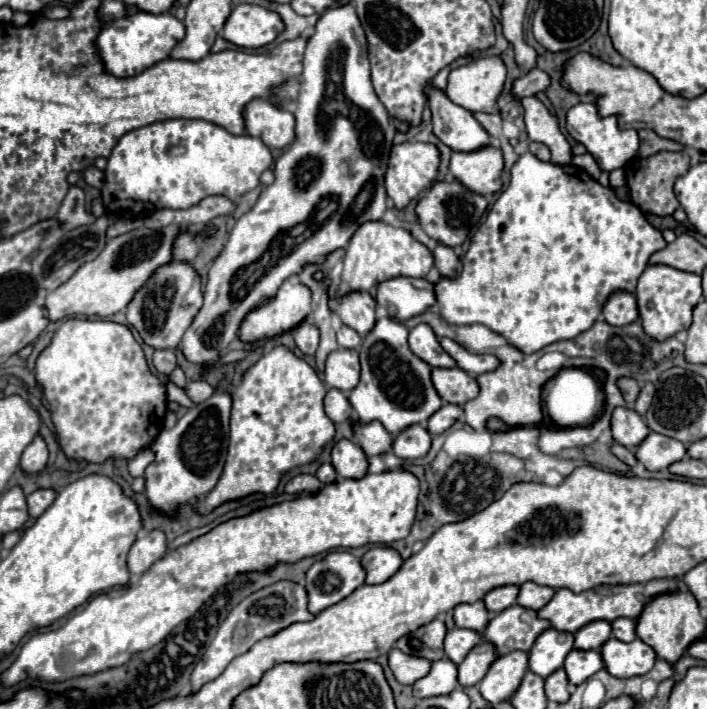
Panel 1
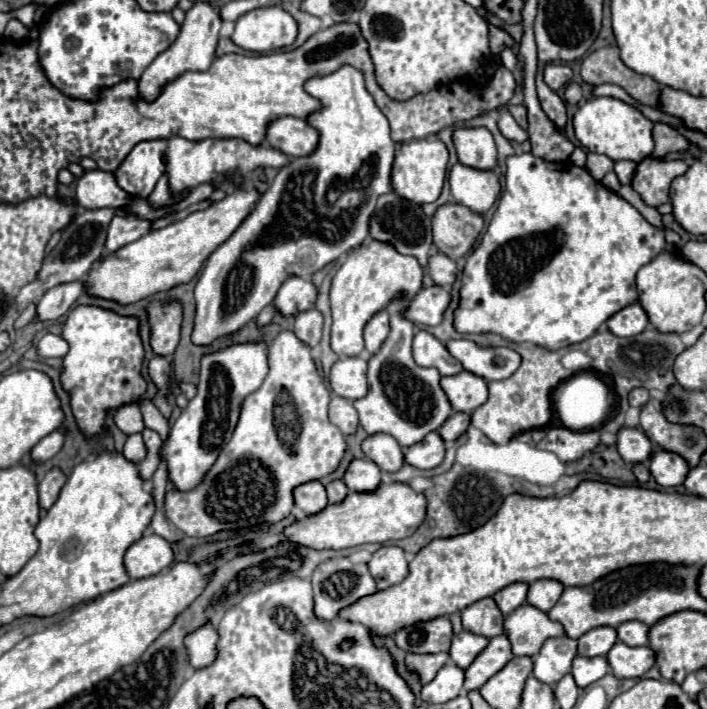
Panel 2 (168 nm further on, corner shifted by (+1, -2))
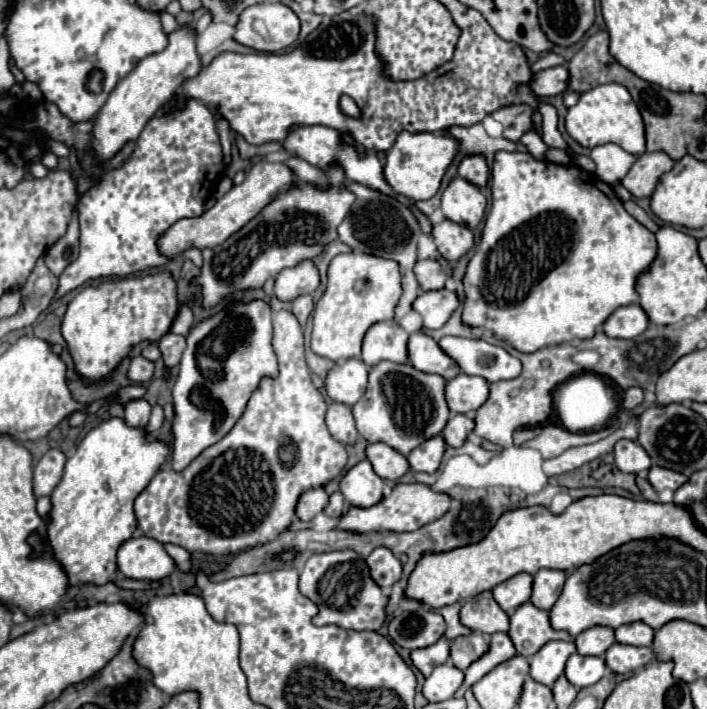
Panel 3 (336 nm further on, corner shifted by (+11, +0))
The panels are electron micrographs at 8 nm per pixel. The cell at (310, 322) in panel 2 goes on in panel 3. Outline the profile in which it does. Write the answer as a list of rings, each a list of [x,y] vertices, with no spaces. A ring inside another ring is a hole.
[[[301,295],[301,297],[293,299],[293,313],[301,325],[307,323],[311,311],[313,311],[313,297],[311,295]]]

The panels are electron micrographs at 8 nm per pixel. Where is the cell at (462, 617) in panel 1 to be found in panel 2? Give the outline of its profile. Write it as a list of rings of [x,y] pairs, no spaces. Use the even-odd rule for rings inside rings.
[[[481,599],[461,611],[463,627],[475,635],[495,637],[503,633],[503,615],[493,599]]]

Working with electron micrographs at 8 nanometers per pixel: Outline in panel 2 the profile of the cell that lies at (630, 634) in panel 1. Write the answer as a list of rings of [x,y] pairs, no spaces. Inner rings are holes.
[[[627,621],[617,627],[617,637],[631,647],[639,647],[639,645],[647,645],[647,631],[649,627],[645,623]]]

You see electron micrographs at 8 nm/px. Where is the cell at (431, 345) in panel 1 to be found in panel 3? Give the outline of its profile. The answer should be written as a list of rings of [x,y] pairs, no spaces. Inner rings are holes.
[[[413,333],[409,337],[409,363],[423,373],[437,373],[445,379],[461,373],[461,367],[425,333]]]

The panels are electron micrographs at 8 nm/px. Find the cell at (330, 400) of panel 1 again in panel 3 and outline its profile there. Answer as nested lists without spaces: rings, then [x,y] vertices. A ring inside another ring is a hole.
[[[331,403],[329,411],[327,411],[327,427],[339,443],[343,443],[343,445],[355,445],[357,443],[355,419],[353,419],[349,405]]]

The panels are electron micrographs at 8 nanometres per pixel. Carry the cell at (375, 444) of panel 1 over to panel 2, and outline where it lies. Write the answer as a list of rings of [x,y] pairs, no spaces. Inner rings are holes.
[[[369,435],[363,441],[363,453],[375,461],[383,471],[397,471],[403,465],[403,453],[399,443],[391,435]]]

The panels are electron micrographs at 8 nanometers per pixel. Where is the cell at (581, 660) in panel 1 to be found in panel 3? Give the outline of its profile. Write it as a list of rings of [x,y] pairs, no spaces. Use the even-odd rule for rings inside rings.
[[[573,653],[567,661],[565,675],[571,685],[577,689],[589,687],[597,683],[605,675],[605,659],[603,657],[583,657],[579,653]]]

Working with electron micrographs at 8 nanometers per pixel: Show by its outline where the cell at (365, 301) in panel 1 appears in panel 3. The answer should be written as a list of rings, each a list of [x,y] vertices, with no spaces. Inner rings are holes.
[[[393,321],[375,323],[363,339],[361,359],[369,367],[377,365],[379,361],[409,363],[409,359],[407,359],[407,339],[409,339],[409,335],[399,325],[395,325]]]

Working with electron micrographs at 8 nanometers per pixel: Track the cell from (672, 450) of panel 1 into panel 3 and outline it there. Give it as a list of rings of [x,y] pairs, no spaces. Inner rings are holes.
[[[651,467],[651,471],[649,471],[649,483],[653,485],[655,491],[663,491],[663,489],[677,491],[685,481],[689,481],[685,475],[663,469],[663,467]]]

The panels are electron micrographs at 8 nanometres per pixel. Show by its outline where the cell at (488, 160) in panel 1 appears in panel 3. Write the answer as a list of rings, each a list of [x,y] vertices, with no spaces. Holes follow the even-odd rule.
[[[455,177],[441,197],[441,211],[445,219],[475,229],[485,217],[487,201],[479,187],[469,181]]]

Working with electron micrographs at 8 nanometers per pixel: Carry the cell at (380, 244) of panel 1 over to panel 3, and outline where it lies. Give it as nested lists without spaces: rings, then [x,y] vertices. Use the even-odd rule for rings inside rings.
[[[367,253],[337,255],[329,265],[327,291],[315,305],[311,351],[331,361],[345,361],[361,355],[361,343],[367,329],[379,321],[391,321],[401,297],[399,265]]]

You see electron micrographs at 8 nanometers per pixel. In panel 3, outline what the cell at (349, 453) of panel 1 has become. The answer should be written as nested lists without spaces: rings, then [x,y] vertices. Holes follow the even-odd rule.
[[[365,459],[349,469],[341,479],[341,493],[351,507],[371,507],[383,499],[385,481],[377,477],[371,463]]]

